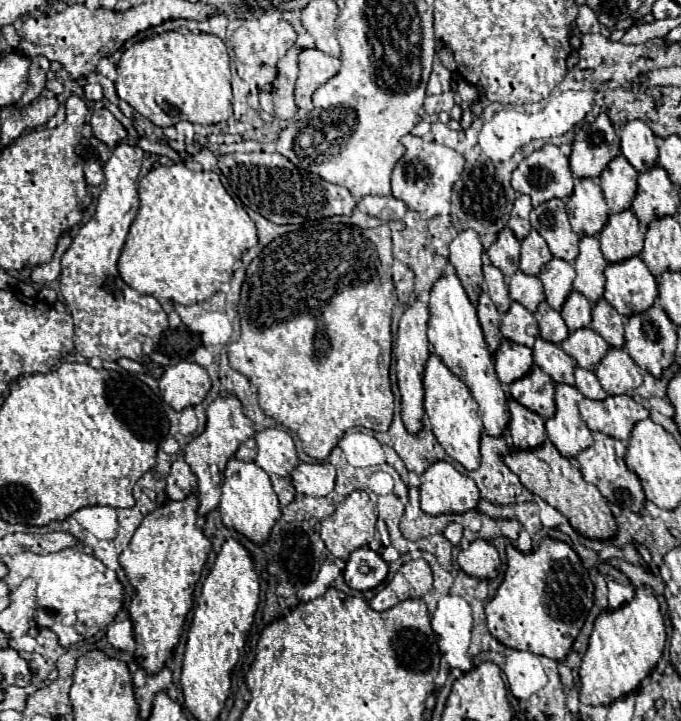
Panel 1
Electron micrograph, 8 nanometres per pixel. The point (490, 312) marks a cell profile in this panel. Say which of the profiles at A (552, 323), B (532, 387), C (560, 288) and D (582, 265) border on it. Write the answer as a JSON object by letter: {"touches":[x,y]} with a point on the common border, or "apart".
{"A":"apart","B":"apart","C":"apart","D":"apart"}

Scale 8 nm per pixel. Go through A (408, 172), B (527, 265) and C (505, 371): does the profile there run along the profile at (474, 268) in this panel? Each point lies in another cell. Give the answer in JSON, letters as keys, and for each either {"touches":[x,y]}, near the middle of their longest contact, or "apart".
{"A":"apart","B":"apart","C":"apart"}

